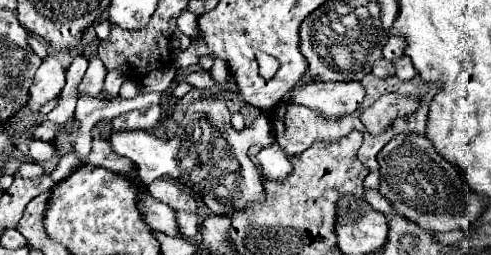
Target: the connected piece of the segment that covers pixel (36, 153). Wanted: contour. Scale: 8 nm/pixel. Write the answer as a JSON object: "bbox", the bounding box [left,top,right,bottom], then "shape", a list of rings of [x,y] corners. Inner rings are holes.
{"bbox":[30,140,58,162],"shape":[[[32,140],[30,144],[30,156],[34,162],[46,162],[52,156],[54,152],[58,150],[54,142],[44,142],[44,140]]]}

